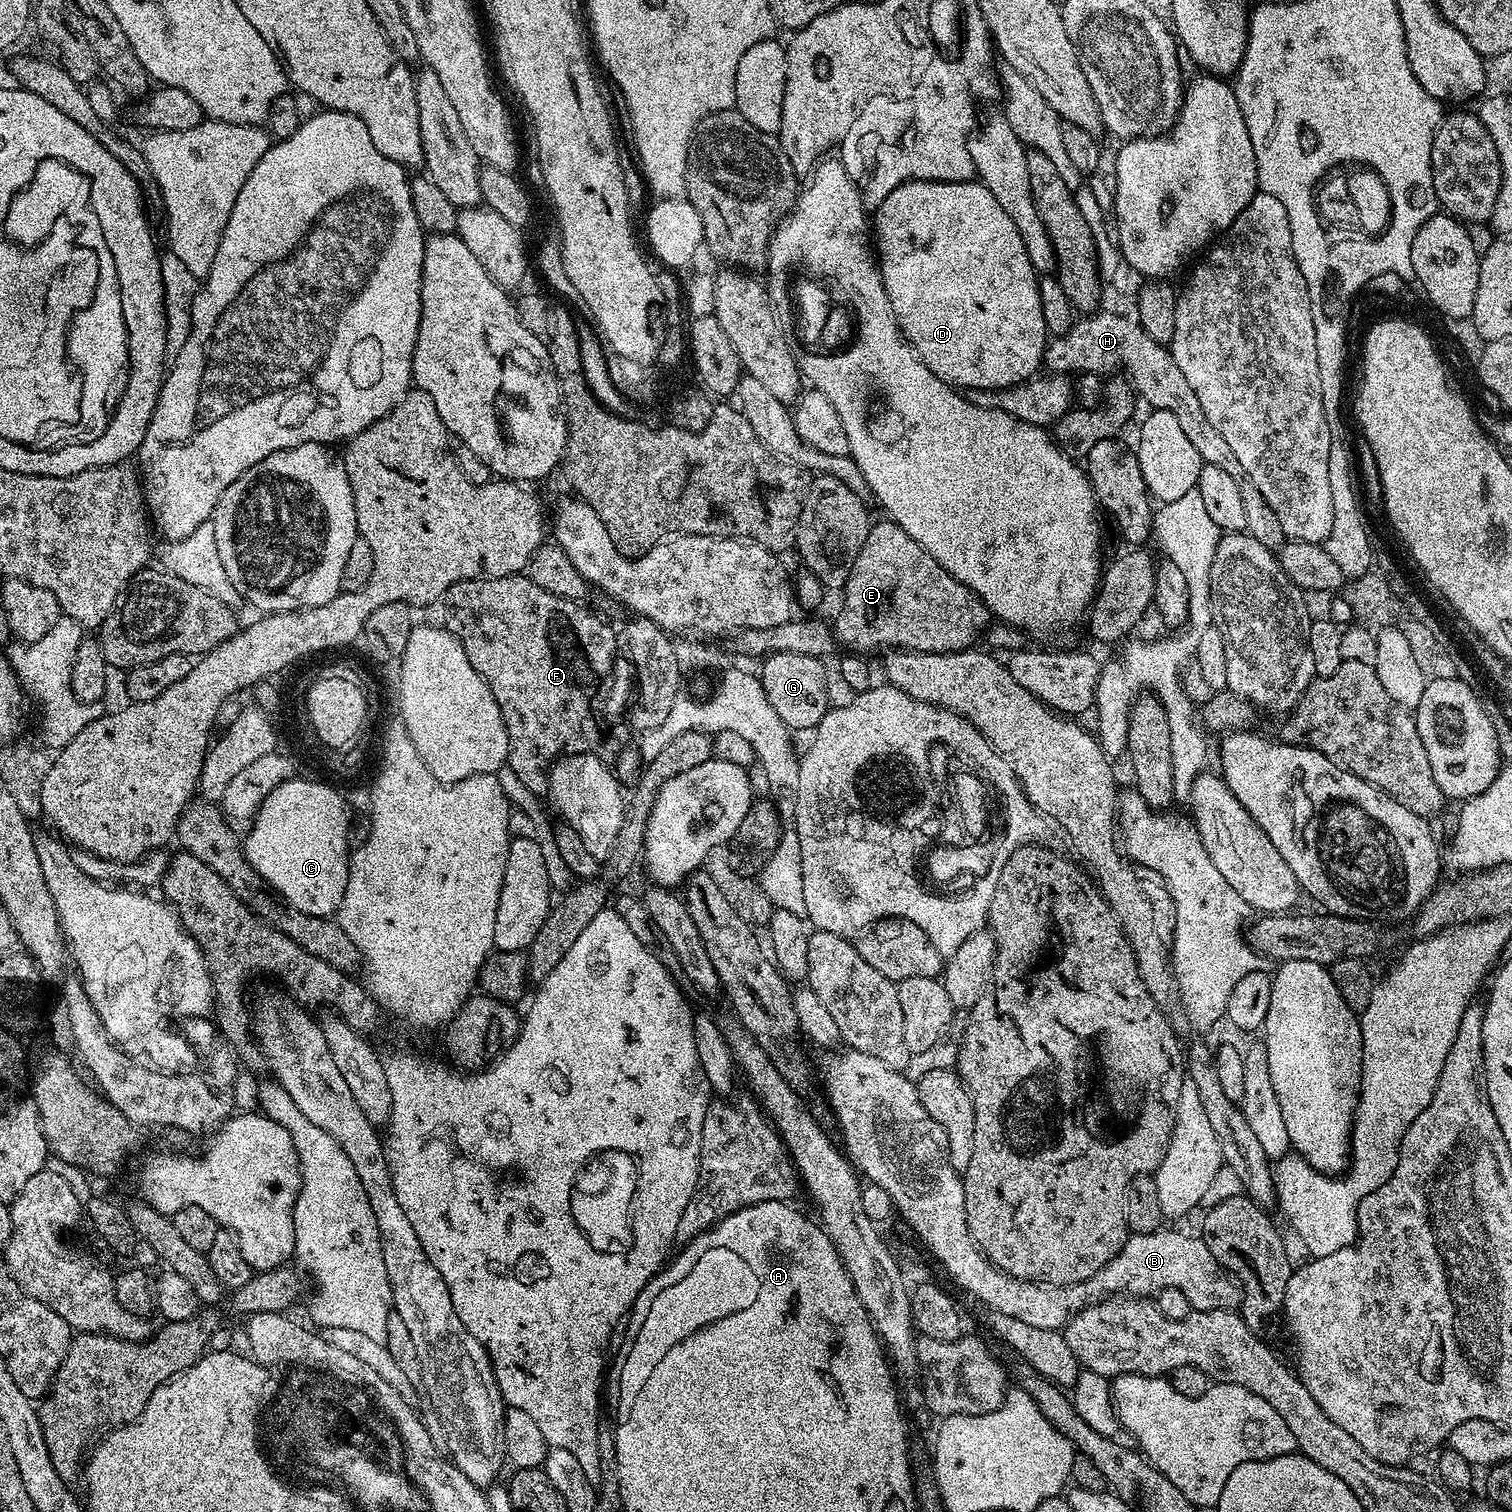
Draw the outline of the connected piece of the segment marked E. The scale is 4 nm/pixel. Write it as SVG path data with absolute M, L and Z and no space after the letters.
M881 518L869 527L866 542L862 542L862 550L858 550L858 558L854 558L854 570L850 570L842 595L844 609L834 620L836 638L843 647L845 644L846 649L860 654L869 654L875 648L930 654L967 652L992 618L989 609L969 587L942 570L942 566L938 566L938 562L934 562L934 558L930 558L930 554L926 554L926 550L902 530L902 526L887 518Z

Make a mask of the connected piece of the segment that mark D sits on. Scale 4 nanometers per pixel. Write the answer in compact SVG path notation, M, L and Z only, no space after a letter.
M975 179L962 182L938 182L937 180L911 180L895 188L880 203L874 212L874 248L878 253L880 273L886 286L886 298L890 298L892 312L896 316L896 325L900 327L905 340L920 355L920 360L942 382L957 390L966 388L1009 388L1031 380L1041 371L1044 363L1044 346L1049 339L1046 322L1043 320L1042 300L1039 298L1039 281L1036 267L1022 246L1022 234L1006 210L998 203L998 198L990 194L984 184Z

